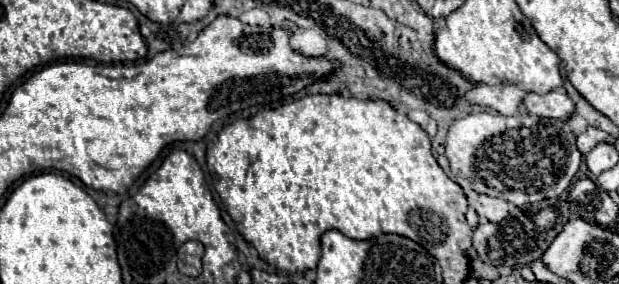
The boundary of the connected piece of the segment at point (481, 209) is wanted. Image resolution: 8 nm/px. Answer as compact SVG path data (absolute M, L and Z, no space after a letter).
M476 194L470 198L478 216L484 216L490 222L500 222L508 216L508 202L500 198L490 198L486 194Z

